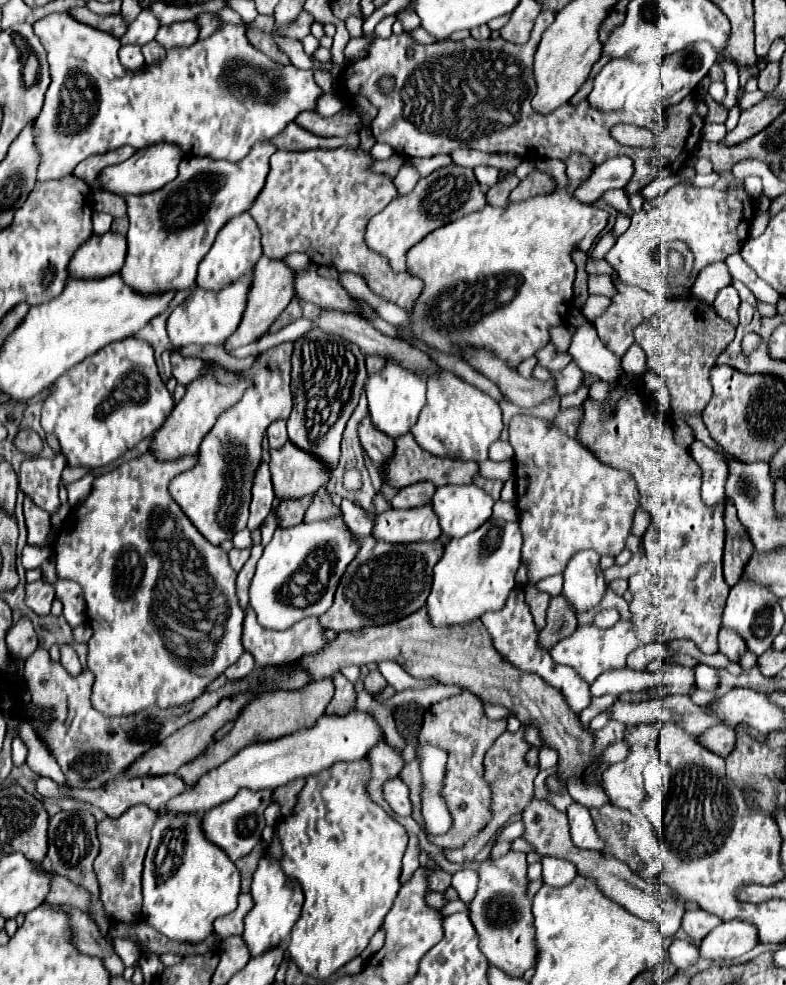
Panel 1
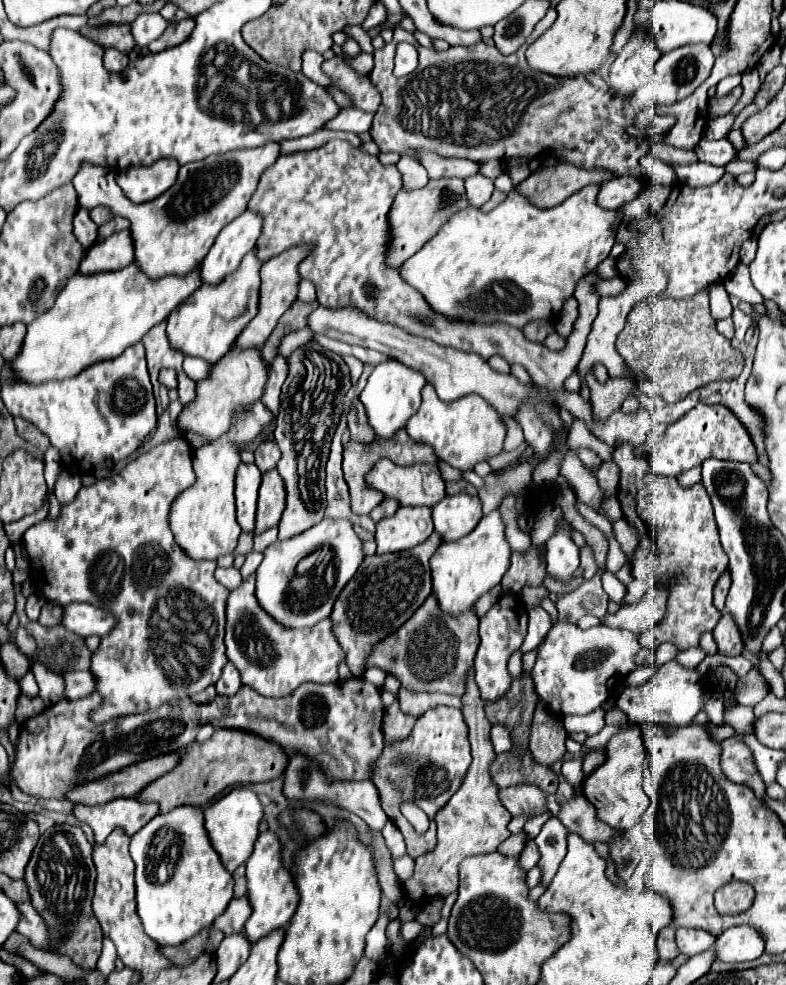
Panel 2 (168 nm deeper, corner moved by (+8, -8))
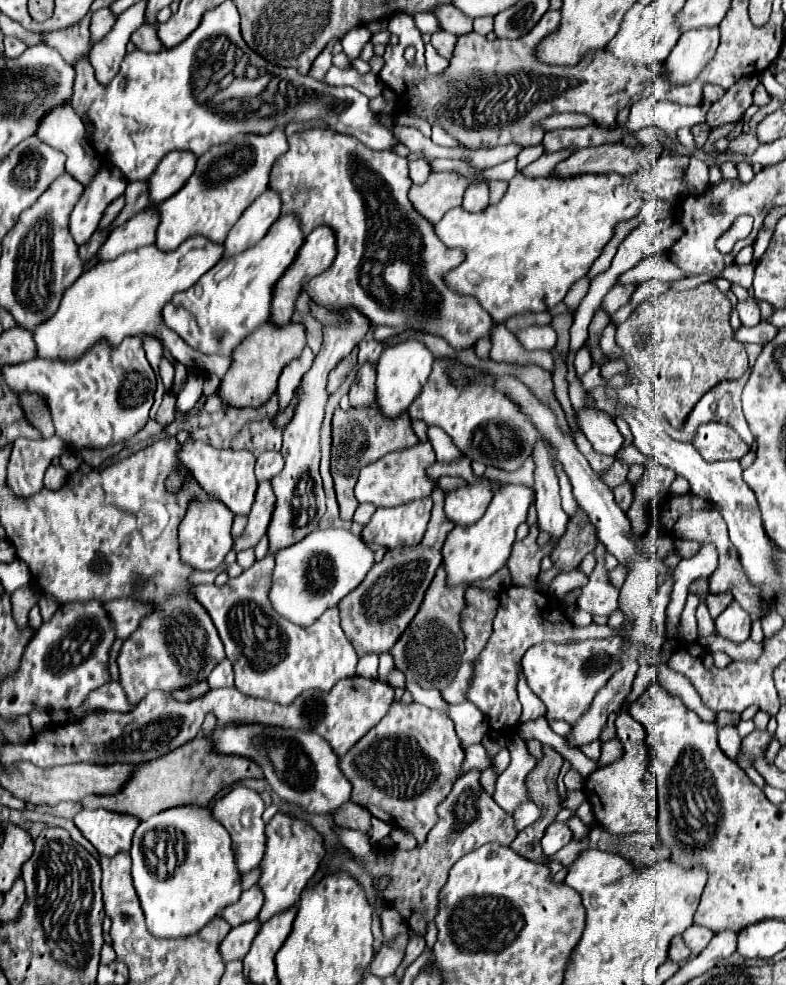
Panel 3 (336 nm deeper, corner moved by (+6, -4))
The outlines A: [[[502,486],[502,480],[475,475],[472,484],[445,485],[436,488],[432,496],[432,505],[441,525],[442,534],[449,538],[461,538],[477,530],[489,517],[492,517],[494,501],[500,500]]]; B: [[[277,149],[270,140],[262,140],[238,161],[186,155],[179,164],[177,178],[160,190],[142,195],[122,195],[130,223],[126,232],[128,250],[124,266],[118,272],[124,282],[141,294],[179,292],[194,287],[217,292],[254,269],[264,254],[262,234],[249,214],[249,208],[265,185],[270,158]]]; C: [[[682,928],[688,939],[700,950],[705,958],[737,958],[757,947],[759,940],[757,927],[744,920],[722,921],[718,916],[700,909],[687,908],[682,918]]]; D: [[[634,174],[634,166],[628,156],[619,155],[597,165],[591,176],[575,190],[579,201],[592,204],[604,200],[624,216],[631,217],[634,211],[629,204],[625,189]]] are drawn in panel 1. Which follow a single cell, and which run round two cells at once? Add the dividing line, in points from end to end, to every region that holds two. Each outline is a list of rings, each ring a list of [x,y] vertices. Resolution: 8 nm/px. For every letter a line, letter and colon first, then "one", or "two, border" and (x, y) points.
A: two, border (472, 483), (484, 489), (494, 500)
B: two, border (248, 211), (233, 216), (218, 231), (211, 247), (198, 264), (196, 286)
C: two, border (721, 920), (709, 933), (697, 946)
D: two, border (624, 189), (609, 189), (601, 197), (602, 199)

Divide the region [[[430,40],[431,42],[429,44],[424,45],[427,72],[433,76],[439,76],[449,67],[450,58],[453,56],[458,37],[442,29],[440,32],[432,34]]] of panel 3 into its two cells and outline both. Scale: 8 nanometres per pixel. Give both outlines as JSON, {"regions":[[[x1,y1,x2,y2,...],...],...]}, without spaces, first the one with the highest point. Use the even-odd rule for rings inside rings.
{"regions":[[[442,29,440,32,432,34,430,40,430,44,433,45,435,51,437,51,442,58,446,58,447,61,450,61,450,58,453,56,458,37,455,37,455,35]],[[426,44,425,47,425,59,426,59,426,68,429,74,433,76,439,76,443,74,443,71,449,67,450,61,447,61,446,58,442,58,442,56,435,51,432,44]]]}

